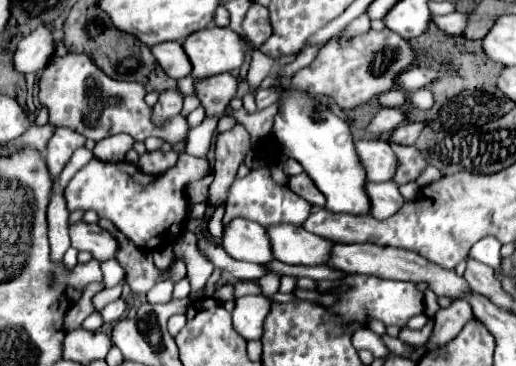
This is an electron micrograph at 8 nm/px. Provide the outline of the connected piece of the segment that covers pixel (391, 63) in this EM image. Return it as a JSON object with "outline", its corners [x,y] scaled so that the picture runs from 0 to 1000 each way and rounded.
{"outline":[[[752,77],[736,85],[717,79],[682,104],[671,98],[636,109],[593,197],[581,191],[574,213],[566,213],[562,235],[585,240],[585,251],[636,262],[659,290],[663,306],[682,306],[686,295],[713,284],[725,262],[760,246],[771,202],[791,191],[798,169],[806,169],[806,142],[791,109]]]}

